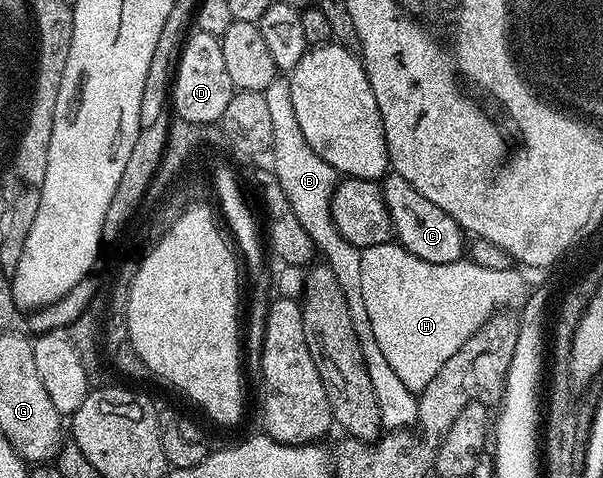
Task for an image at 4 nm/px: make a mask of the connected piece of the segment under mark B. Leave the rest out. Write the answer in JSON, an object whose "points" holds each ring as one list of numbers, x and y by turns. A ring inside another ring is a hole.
{"points":[[277,80,269,84,263,91,266,105,270,111,270,125,274,128,272,137,271,173,276,175,278,184,282,184,282,192,286,192,286,200,290,200,290,208,294,208,294,216,298,216,298,224,306,228,306,236,314,240,317,251,323,256,342,294,346,298,346,306,353,321,354,332,357,333,361,345,362,356,369,370,371,387,380,409,382,427,385,431,409,429,419,421,418,398,402,380,394,373,394,368,386,364,386,356,382,348,378,348,378,340,374,340,374,332,370,328,370,316,366,316,366,300,362,300,362,256,358,247,346,241,338,232,332,215,332,197,336,191,338,175,334,167,326,164,310,144,306,144,306,136,302,136,302,128,298,126,298,116,294,116,294,100,290,98,287,81]]}

